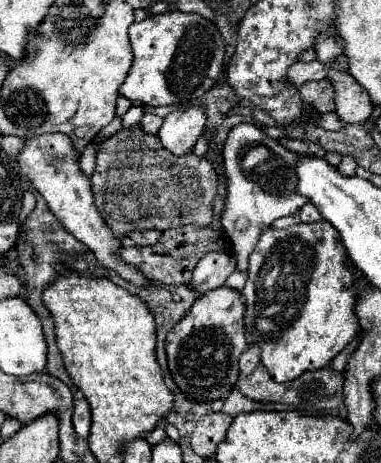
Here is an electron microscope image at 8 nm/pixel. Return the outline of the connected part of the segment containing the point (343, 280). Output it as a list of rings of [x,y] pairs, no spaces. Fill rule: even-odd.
[[[326,220],[314,224],[294,224],[288,230],[268,228],[262,232],[254,252],[250,254],[248,280],[242,290],[246,298],[246,338],[250,346],[260,348],[260,362],[274,382],[290,382],[318,368],[326,368],[358,334],[358,318],[354,316],[356,288],[354,280],[362,274],[346,266],[346,250],[340,234]]]

